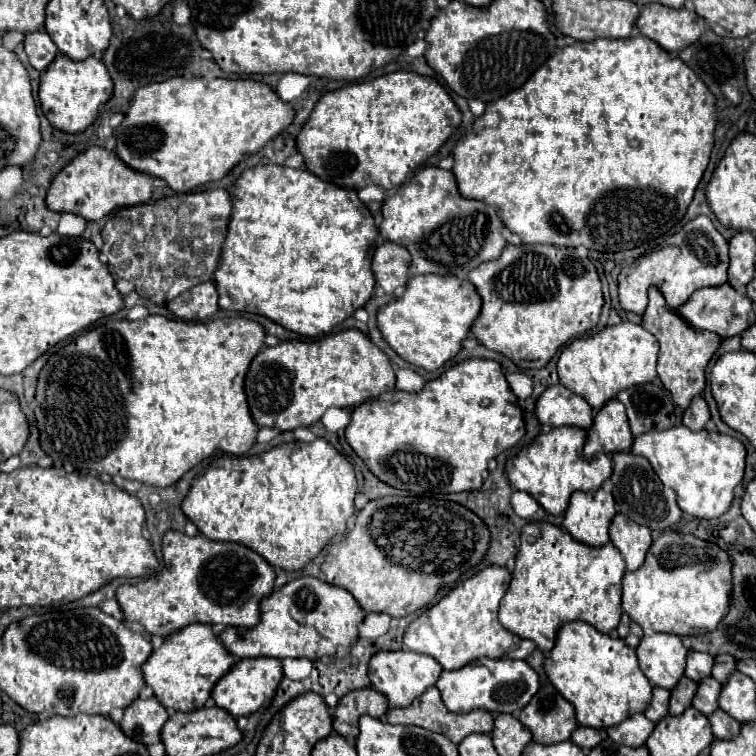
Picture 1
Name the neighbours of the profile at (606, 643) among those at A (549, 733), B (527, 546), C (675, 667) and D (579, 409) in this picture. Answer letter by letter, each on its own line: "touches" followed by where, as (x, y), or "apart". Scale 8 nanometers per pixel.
A: touches (567, 700)
B: touches (580, 621)
C: touches (642, 670)
D: apart

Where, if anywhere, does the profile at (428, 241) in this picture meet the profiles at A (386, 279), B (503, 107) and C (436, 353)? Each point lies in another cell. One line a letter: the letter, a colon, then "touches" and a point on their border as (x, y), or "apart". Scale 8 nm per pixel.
A: touches (403, 248)
B: touches (478, 199)
C: touches (439, 274)

